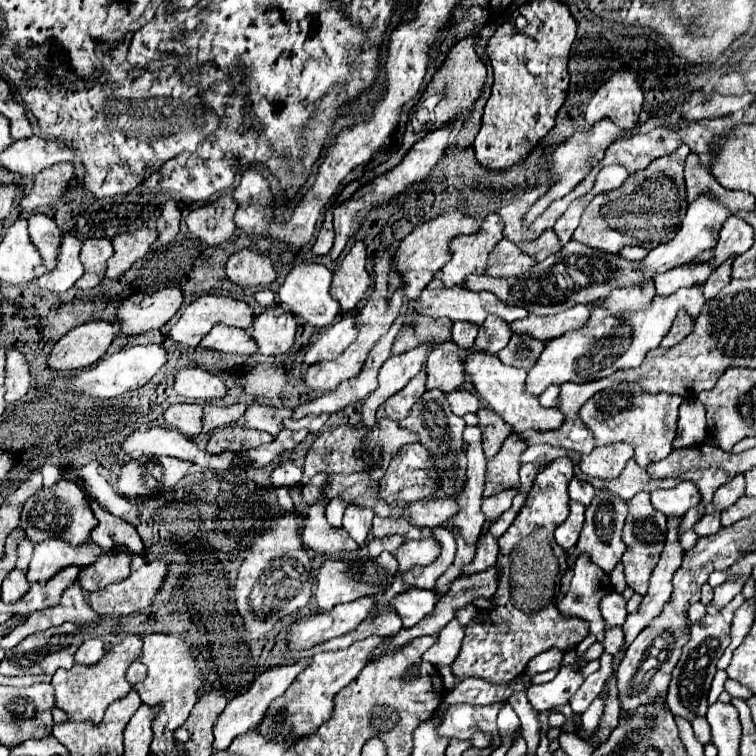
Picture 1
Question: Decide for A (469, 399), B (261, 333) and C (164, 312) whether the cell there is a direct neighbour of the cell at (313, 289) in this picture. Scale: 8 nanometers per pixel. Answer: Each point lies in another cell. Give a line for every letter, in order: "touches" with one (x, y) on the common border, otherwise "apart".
A: apart
B: touches (289, 310)
C: apart

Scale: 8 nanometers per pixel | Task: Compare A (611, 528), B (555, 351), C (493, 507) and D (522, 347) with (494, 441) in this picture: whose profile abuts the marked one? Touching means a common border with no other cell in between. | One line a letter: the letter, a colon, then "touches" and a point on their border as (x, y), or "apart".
A: apart
B: apart
C: apart
D: apart

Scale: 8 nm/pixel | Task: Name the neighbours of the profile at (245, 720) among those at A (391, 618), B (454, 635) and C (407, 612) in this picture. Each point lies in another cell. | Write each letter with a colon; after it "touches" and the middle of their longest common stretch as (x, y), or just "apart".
A: touches (299, 659)
B: apart
C: apart

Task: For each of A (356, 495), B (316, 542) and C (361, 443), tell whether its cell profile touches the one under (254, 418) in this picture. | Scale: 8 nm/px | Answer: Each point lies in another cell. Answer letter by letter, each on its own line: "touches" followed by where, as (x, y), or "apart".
A: apart
B: apart
C: apart

